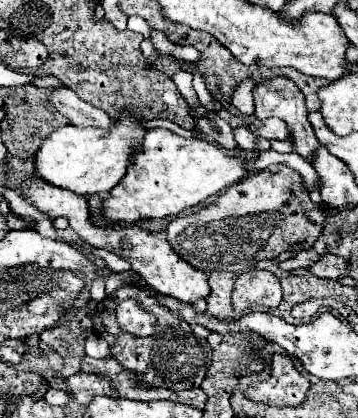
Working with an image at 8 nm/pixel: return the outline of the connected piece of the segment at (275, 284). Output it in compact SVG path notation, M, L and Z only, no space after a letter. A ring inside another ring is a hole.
M254 269L252 273L242 273L232 292L232 303L236 311L248 311L248 309L276 309L282 301L282 289L280 281L268 273Z

